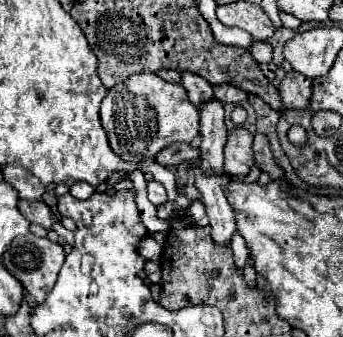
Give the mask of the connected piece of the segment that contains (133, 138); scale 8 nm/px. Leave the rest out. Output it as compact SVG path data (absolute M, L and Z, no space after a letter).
M134 74L108 90L100 118L112 150L128 162L154 158L162 148L174 142L190 142L200 132L200 112L190 104L184 86L170 84L156 74Z

